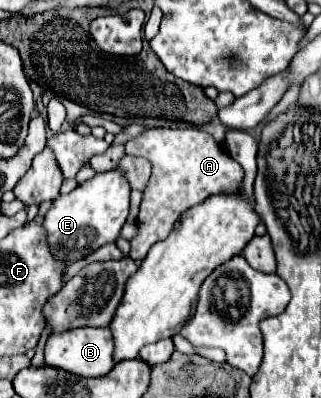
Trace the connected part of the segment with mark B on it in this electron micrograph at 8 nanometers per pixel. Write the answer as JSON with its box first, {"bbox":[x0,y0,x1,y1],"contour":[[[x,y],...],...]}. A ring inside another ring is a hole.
{"bbox":[46,328,114,378],"contour":[[[78,328],[54,334],[46,342],[46,364],[82,378],[100,378],[114,368],[114,338],[108,328]]]}

